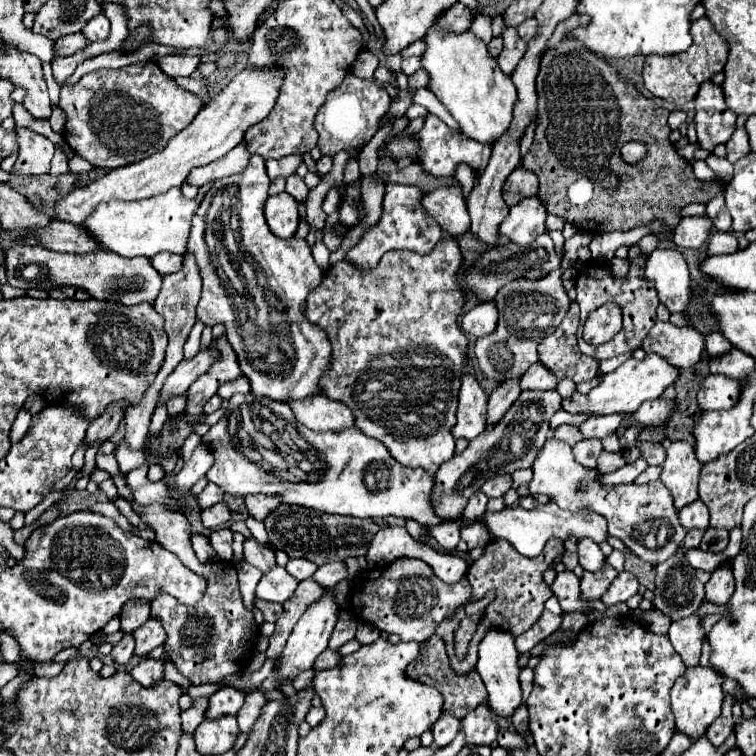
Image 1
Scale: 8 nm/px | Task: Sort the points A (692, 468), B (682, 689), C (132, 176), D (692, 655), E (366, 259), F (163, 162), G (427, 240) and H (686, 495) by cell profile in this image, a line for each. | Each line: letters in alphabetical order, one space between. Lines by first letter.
A H
B
C F
D
E G

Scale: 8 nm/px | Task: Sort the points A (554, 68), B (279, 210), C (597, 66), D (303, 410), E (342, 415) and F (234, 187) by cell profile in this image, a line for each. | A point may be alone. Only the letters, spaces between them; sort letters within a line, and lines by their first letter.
A C
B
D E
F

